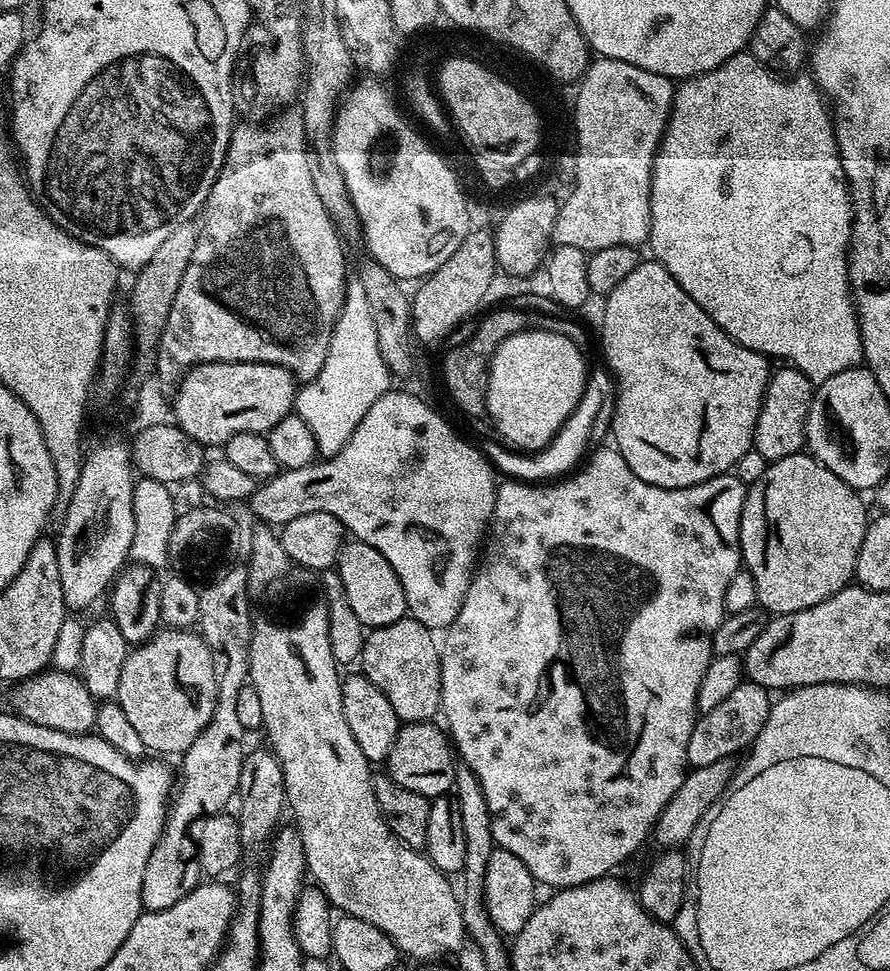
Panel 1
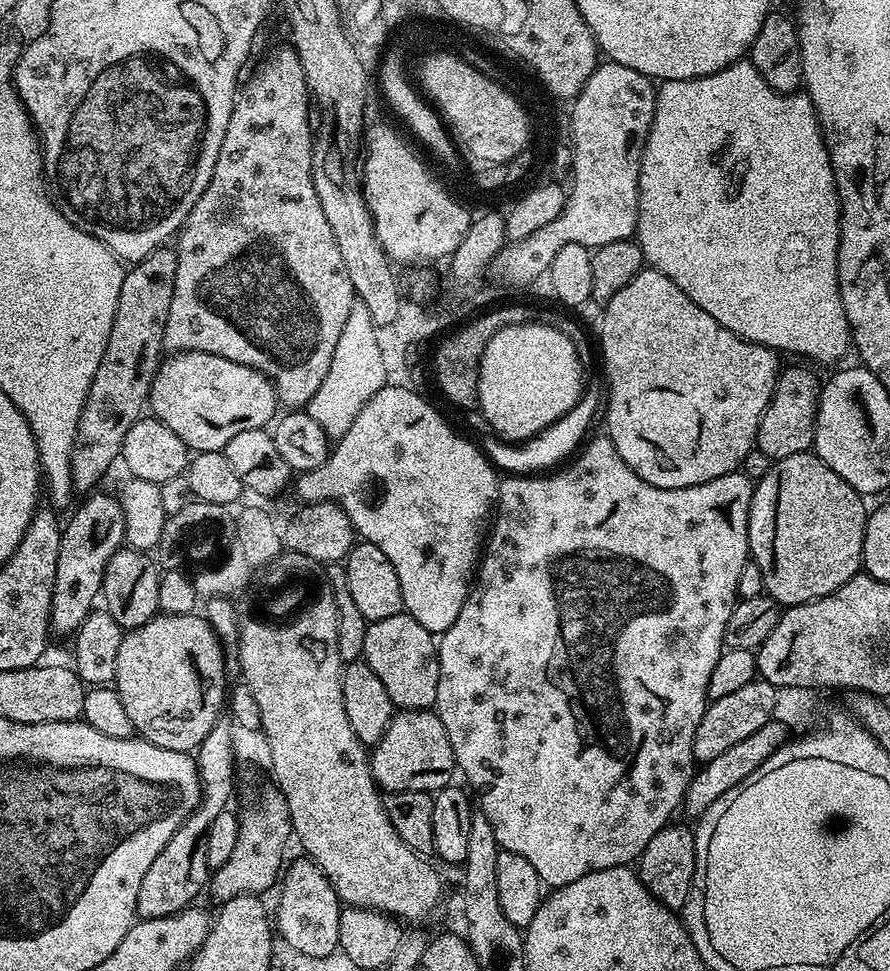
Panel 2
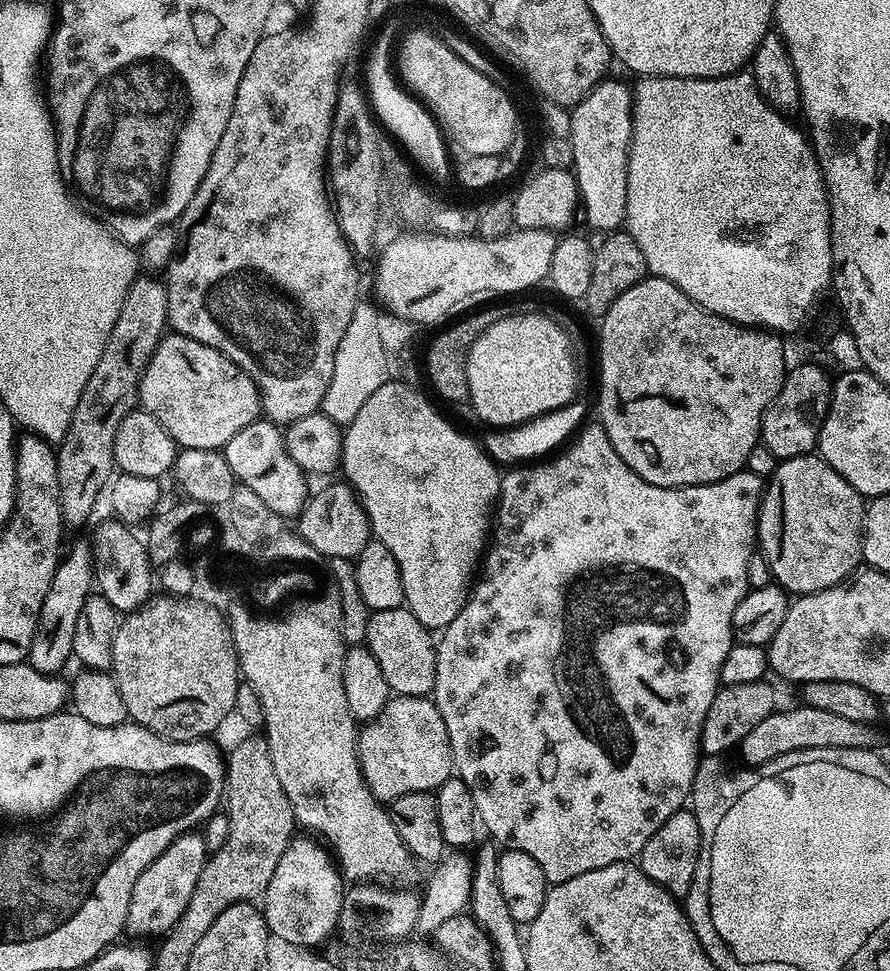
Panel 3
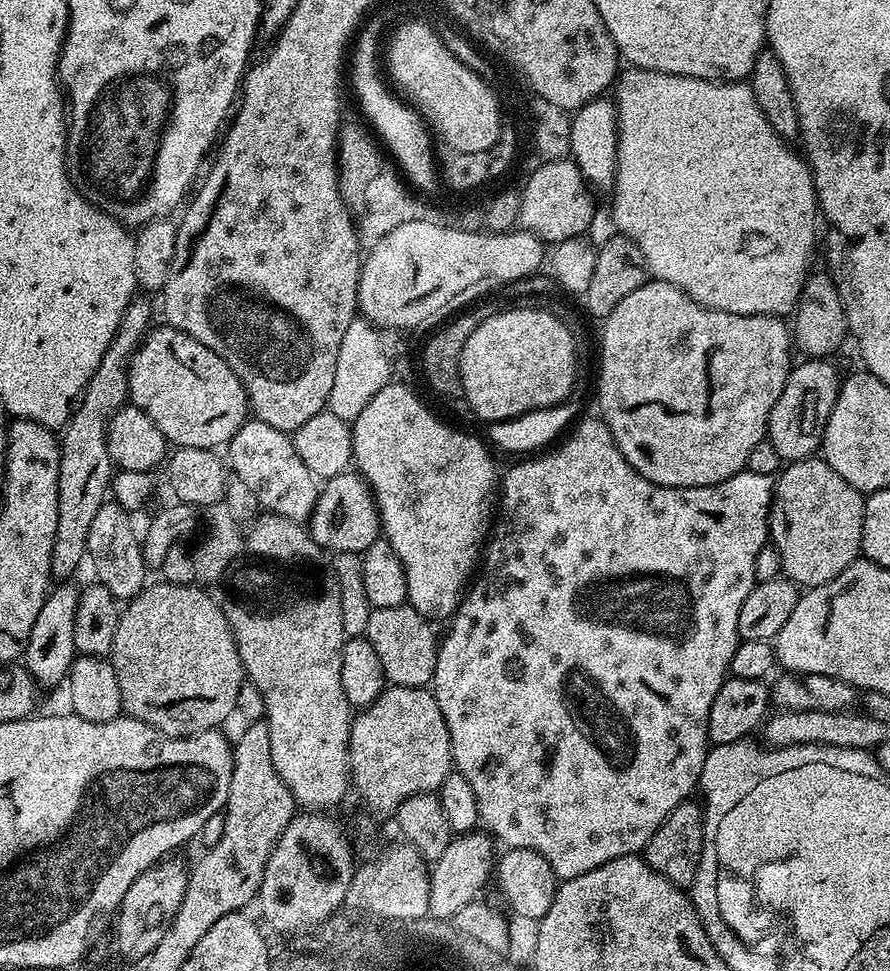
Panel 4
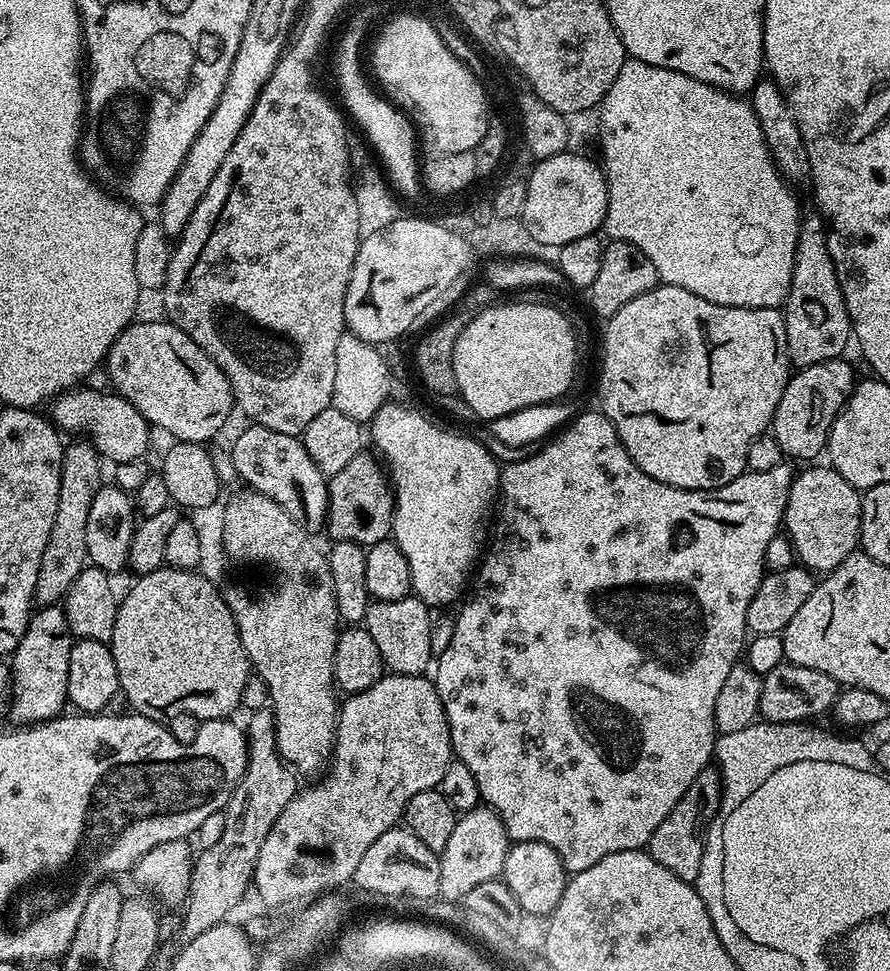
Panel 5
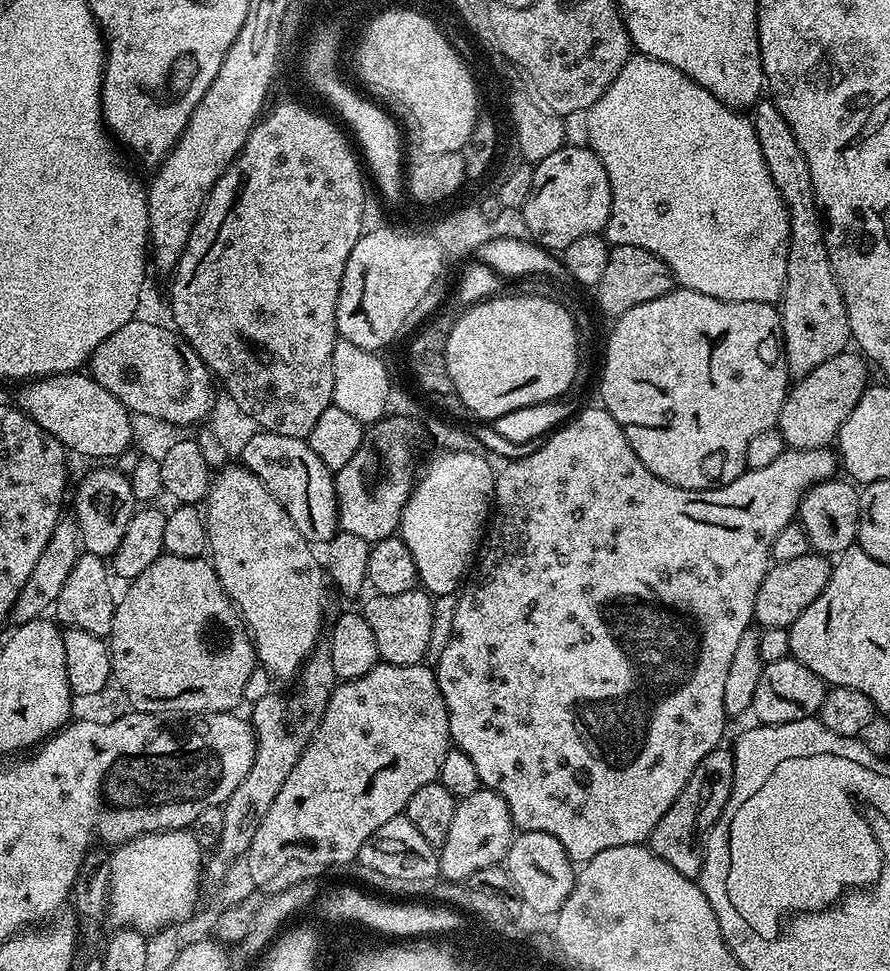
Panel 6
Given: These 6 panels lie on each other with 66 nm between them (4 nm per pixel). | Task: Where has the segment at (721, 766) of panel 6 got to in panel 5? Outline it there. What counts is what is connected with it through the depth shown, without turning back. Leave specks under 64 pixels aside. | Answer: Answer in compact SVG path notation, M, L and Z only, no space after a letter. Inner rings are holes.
M709 766L690 782L690 790L678 798L678 806L666 814L666 819L654 830L646 850L670 874L678 874L678 878L694 882L702 870L702 854L704 853L704 838L708 834L708 826L720 810L720 798L724 794L724 782L719 767Z

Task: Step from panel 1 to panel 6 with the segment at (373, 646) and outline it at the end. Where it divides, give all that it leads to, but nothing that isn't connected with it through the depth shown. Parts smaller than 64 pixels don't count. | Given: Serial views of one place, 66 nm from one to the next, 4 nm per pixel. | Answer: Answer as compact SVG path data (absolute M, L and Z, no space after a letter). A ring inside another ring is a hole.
M423 590L393 596L372 594L369 597L364 608L362 607L362 614L366 622L370 622L370 630L374 630L374 639L378 642L381 661L398 666L421 663L430 646L433 597Z

